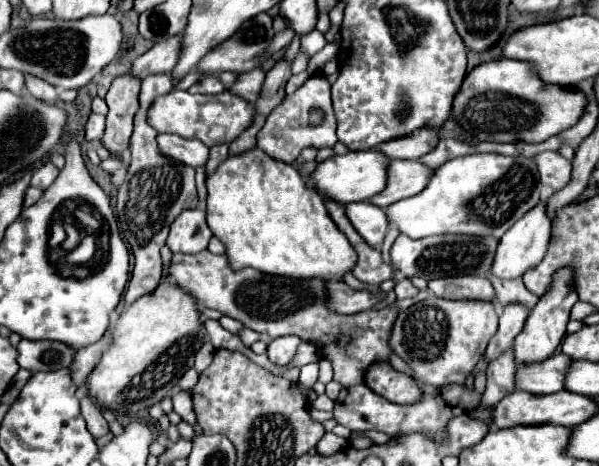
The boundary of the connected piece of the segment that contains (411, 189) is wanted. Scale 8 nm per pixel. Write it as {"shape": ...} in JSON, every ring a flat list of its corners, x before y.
{"shape":[[393,159,389,165,389,183,379,195,371,199,371,203,385,209,401,199,413,197,427,187,427,181,431,179,433,173,435,169,427,167,421,161]]}

